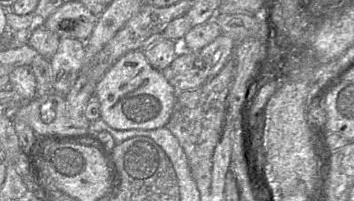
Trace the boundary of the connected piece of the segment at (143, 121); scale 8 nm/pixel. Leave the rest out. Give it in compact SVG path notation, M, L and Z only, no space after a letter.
M142 50L129 51L109 68L96 84L100 118L117 130L156 129L166 126L177 95L162 71L148 62Z

